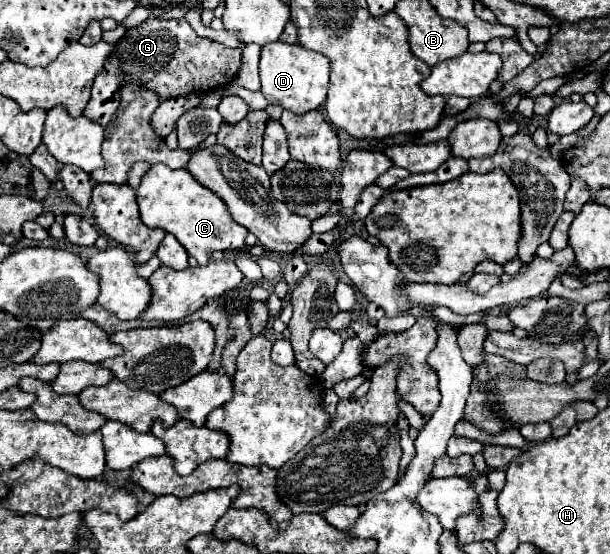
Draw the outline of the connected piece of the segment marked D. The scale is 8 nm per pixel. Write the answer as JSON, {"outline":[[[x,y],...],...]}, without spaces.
{"outline":[[[281,41],[267,43],[261,49],[259,61],[261,93],[273,105],[281,105],[297,115],[319,109],[325,103],[329,89],[329,59],[321,53],[303,49],[301,45],[287,45]]]}

